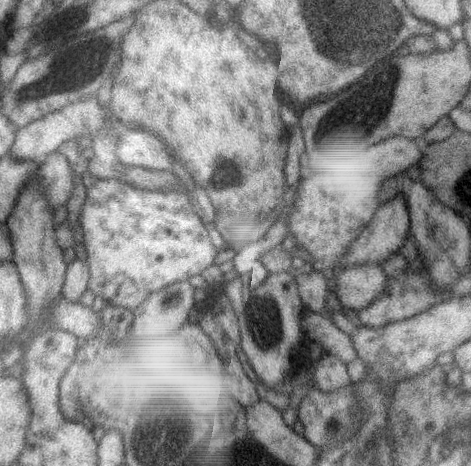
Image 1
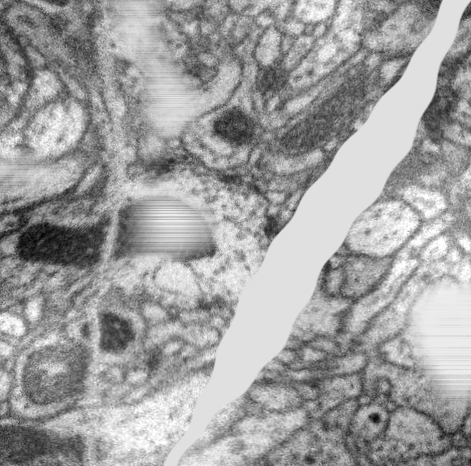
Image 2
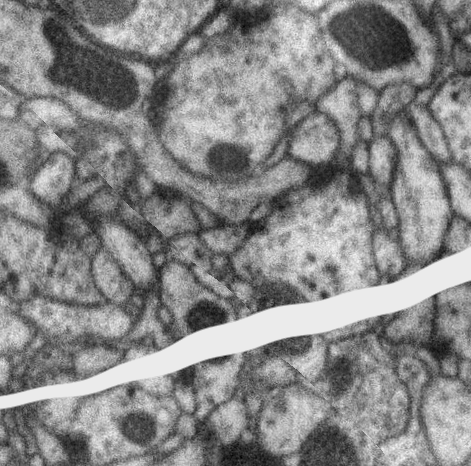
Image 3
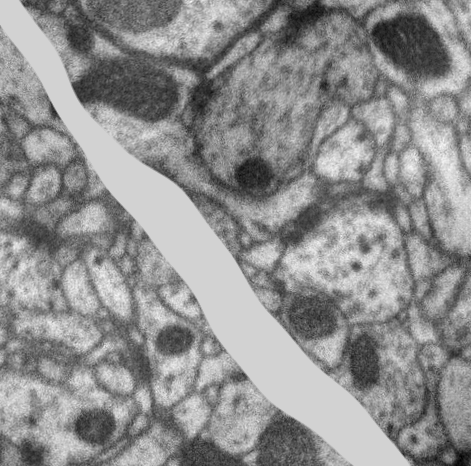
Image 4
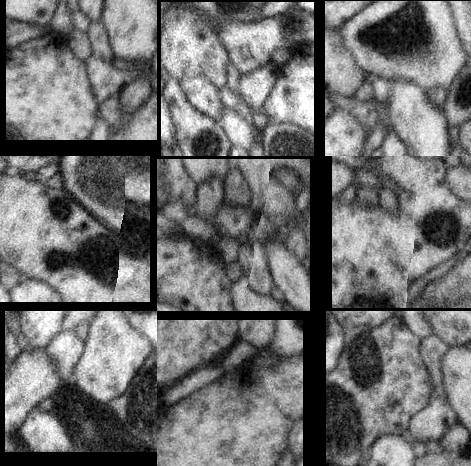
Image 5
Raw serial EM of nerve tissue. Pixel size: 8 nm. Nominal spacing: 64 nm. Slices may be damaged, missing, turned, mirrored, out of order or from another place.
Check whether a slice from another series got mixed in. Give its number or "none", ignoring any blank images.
2

